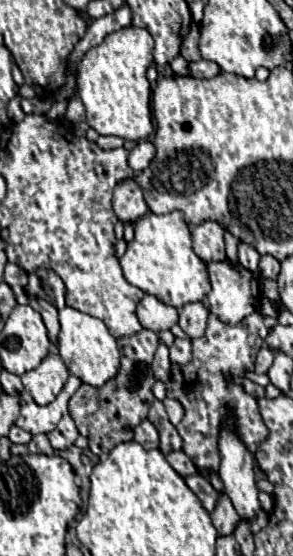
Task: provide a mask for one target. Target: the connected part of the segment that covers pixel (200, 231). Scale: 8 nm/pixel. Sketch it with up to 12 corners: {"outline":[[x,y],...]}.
{"outline":[[216,222],[192,228],[194,252],[224,262],[224,230]]}

